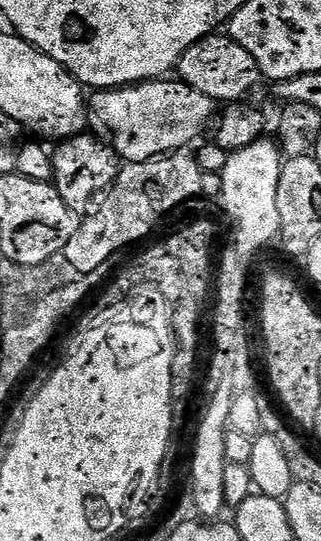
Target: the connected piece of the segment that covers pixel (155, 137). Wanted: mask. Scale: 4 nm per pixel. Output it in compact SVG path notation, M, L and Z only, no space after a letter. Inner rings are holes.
M175 78L151 79L131 86L94 91L89 98L92 127L97 128L96 133L100 137L108 138L109 144L126 163L147 162L151 158L162 157L192 145L191 142L200 136L205 126L210 125L216 113L215 108L217 110L216 101Z

